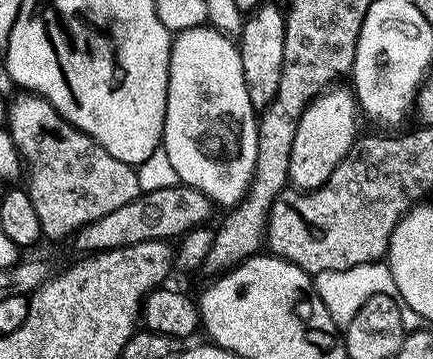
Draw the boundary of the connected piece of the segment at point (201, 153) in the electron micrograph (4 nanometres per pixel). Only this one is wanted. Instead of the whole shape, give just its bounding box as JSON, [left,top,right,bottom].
[163,26,258,206]

